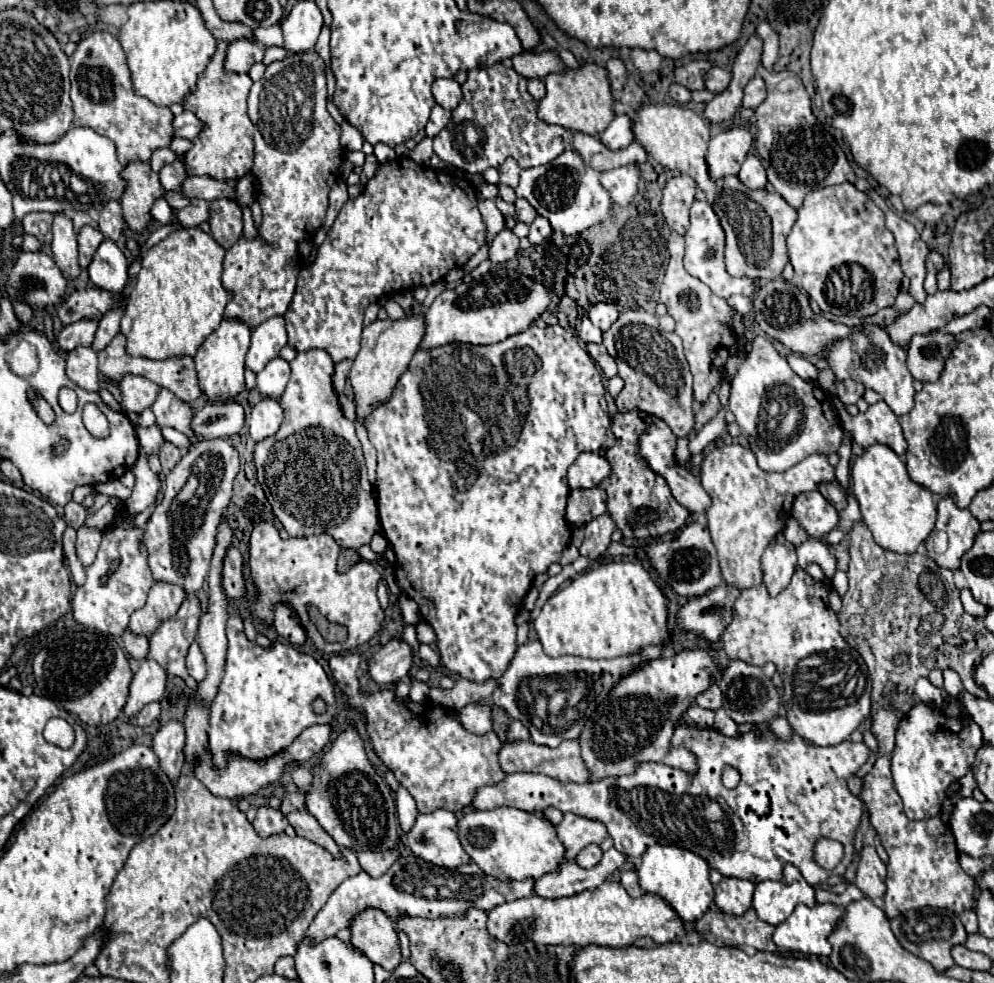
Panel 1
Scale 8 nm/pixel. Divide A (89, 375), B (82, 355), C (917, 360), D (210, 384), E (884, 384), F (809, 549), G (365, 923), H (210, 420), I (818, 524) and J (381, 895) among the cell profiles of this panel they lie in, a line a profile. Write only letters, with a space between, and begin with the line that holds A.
A B
C
D
E
F
G
H
I
J

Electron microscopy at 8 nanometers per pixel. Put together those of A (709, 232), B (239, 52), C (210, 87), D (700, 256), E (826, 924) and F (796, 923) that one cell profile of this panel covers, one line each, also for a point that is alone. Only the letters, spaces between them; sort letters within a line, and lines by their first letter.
A D
B
C
E F

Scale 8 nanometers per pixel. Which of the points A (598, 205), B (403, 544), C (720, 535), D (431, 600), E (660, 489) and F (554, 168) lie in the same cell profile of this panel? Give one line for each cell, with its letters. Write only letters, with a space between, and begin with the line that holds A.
A F
B D
C
E

